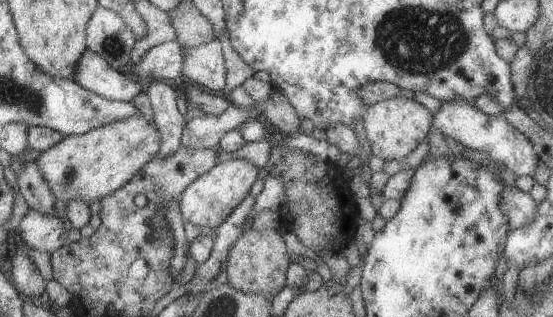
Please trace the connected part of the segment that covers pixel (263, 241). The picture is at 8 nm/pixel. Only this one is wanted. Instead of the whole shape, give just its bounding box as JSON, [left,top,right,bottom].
[227,228,289,298]

